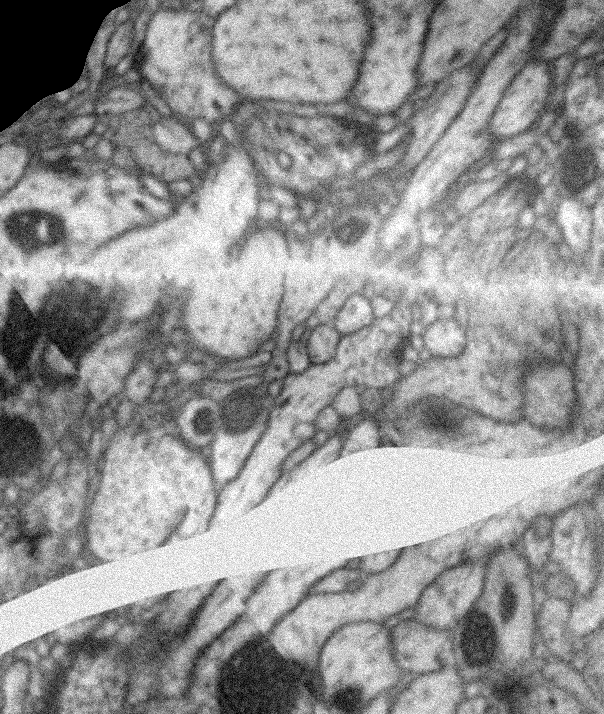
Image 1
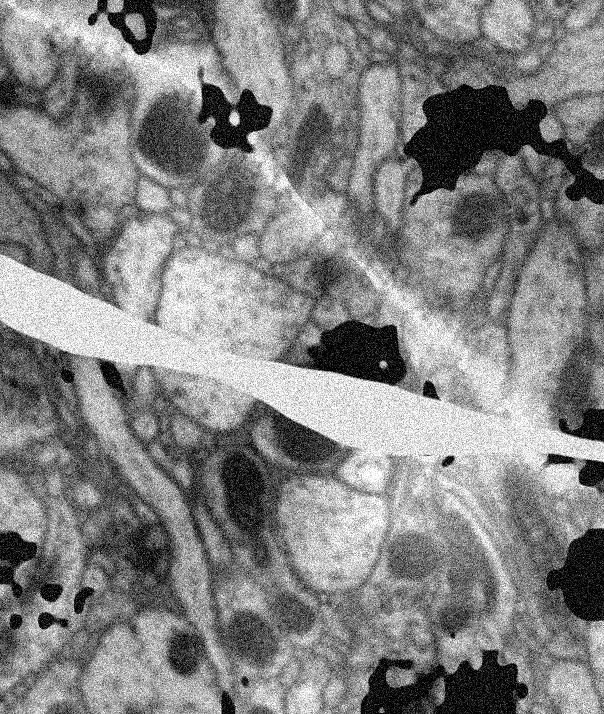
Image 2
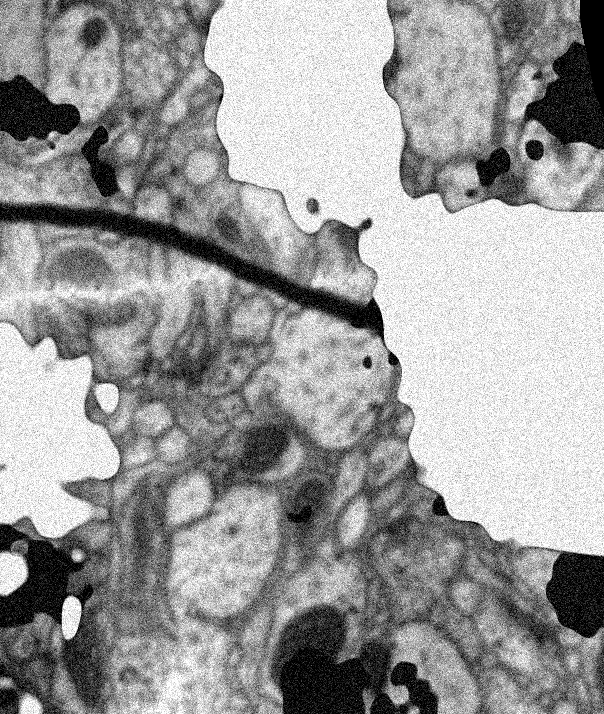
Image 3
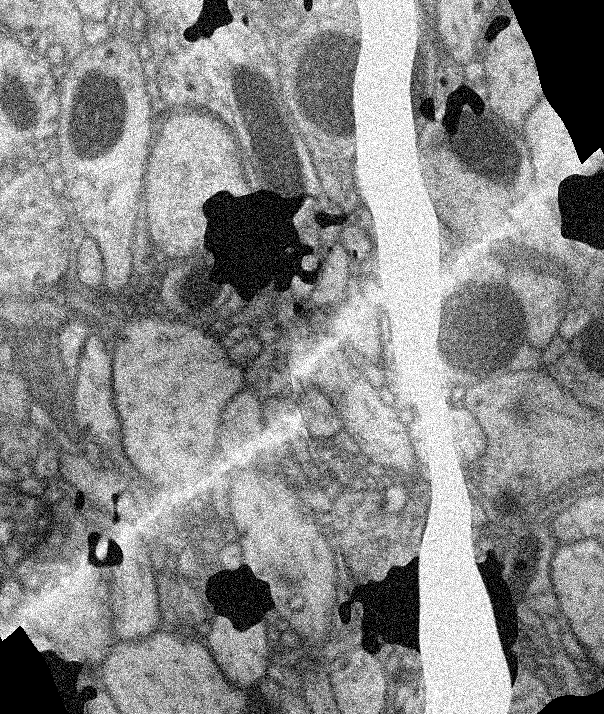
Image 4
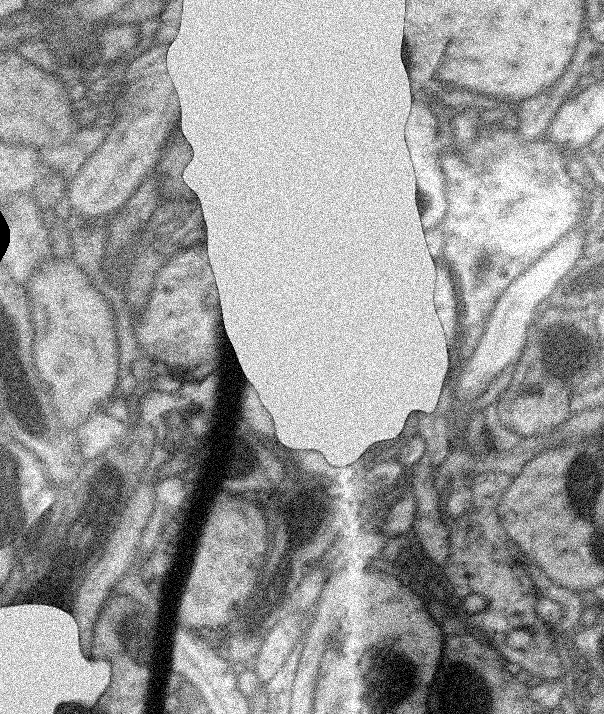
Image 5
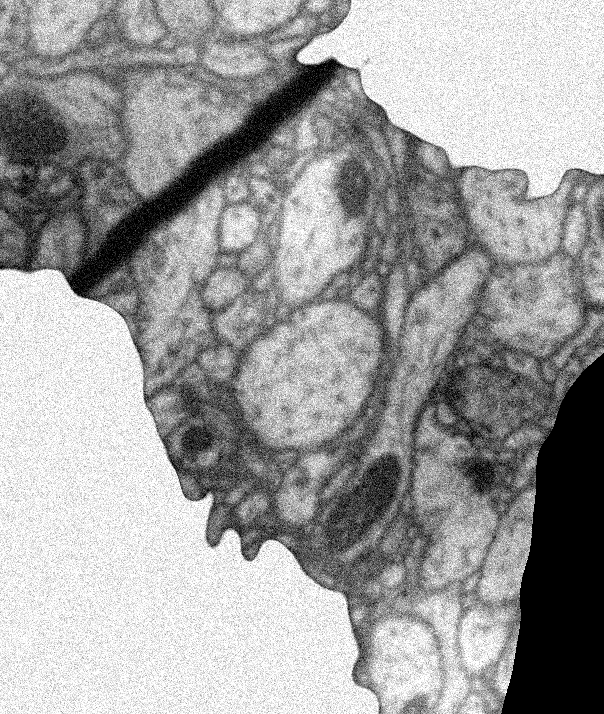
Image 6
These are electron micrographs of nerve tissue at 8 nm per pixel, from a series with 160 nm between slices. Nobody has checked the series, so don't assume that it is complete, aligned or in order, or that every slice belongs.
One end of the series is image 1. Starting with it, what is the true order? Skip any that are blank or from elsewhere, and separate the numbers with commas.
1, 6, 4, 3, 2, 5

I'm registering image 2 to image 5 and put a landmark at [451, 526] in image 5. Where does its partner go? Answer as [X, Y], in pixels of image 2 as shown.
[97, 540]

